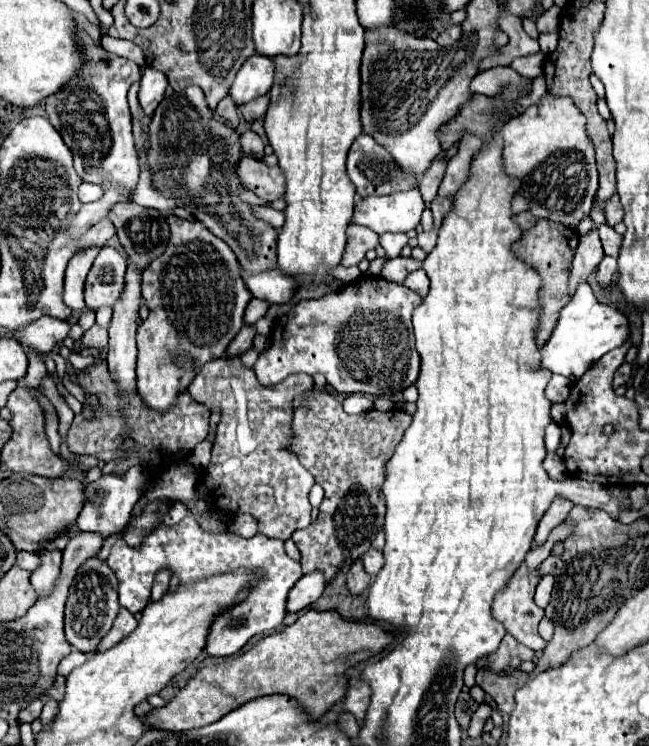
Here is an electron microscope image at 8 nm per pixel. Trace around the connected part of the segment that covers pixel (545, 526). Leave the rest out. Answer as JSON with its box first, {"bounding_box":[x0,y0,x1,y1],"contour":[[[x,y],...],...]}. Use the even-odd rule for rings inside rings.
{"bounding_box":[534,498,574,546],"contour":[[[554,498],[554,502],[550,504],[550,508],[546,510],[546,514],[542,516],[542,520],[538,524],[538,530],[536,530],[536,536],[534,536],[536,546],[542,546],[546,542],[546,536],[550,534],[550,530],[566,520],[572,506],[574,504],[568,498]]]}

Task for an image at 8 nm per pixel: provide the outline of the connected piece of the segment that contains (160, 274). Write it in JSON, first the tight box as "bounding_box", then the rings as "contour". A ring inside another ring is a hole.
{"bounding_box":[136,216,252,412],"contour":[[[168,216],[168,224],[170,224],[170,242],[162,258],[156,258],[144,270],[142,298],[150,314],[138,326],[138,336],[136,336],[138,338],[138,364],[136,364],[138,392],[142,394],[144,402],[152,410],[160,410],[160,412],[172,408],[178,392],[188,388],[196,372],[206,362],[216,360],[226,352],[228,344],[244,326],[244,310],[246,310],[246,304],[252,300],[252,292],[242,280],[240,264],[226,242],[210,234],[210,230],[206,230],[206,226],[202,226],[198,220],[182,220],[176,216]],[[174,350],[186,350],[186,354],[194,358],[194,370],[182,370],[174,366],[174,362],[170,362],[170,354],[174,354]]]}

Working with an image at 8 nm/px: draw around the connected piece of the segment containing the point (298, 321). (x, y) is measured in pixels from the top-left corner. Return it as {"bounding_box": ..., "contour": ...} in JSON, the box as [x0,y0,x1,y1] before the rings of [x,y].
{"bounding_box":[254,276,422,396],"contour":[[[362,276],[354,284],[346,284],[340,292],[324,294],[318,300],[300,300],[290,312],[280,316],[272,326],[270,348],[266,348],[254,372],[262,384],[278,384],[294,372],[306,372],[310,376],[324,374],[328,384],[344,394],[370,394],[370,396],[394,396],[412,386],[420,372],[420,356],[414,346],[412,334],[412,310],[422,302],[418,294],[404,284],[388,282],[380,276]]]}

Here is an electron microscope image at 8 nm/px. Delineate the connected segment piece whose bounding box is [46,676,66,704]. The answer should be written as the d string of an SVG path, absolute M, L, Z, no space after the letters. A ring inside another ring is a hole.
M58 676L56 682L54 682L54 686L46 692L46 696L50 696L52 700L56 700L56 702L60 704L60 702L62 702L62 696L66 694L66 684L64 684L64 682L66 682L66 680L64 680L62 676Z

